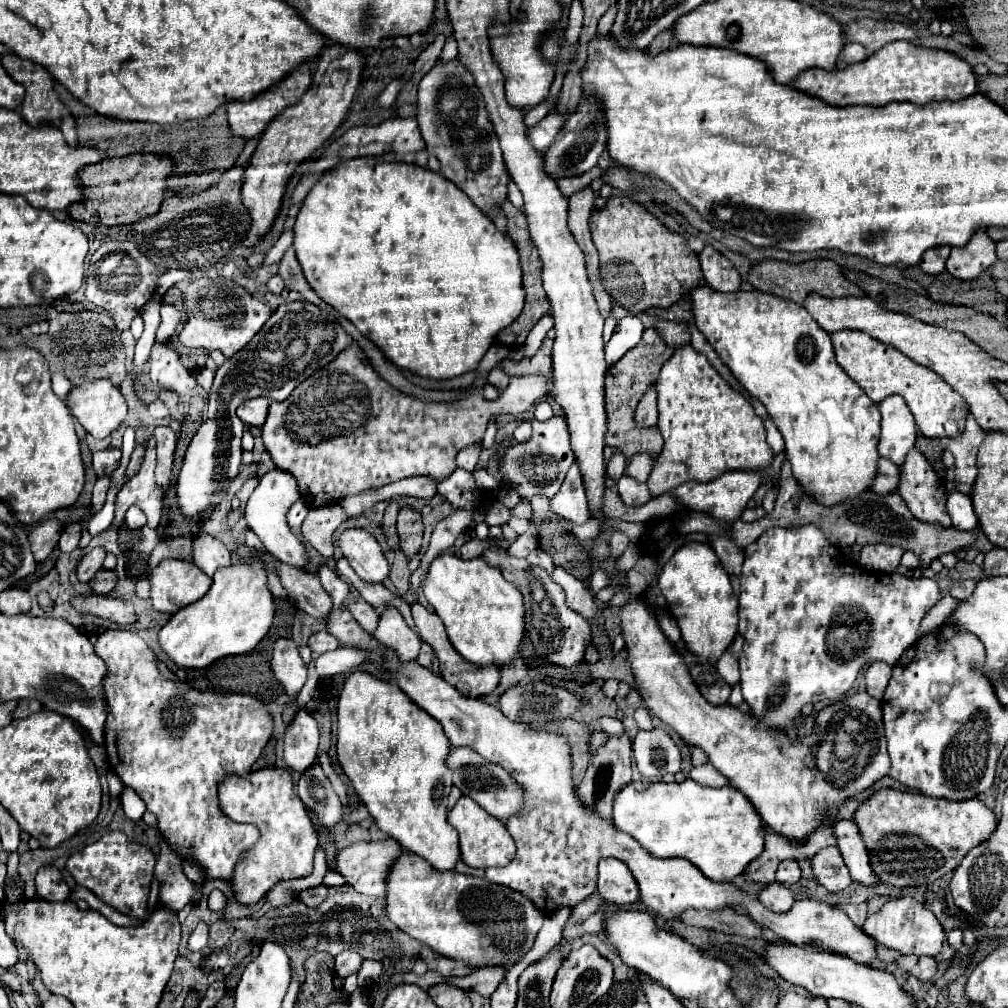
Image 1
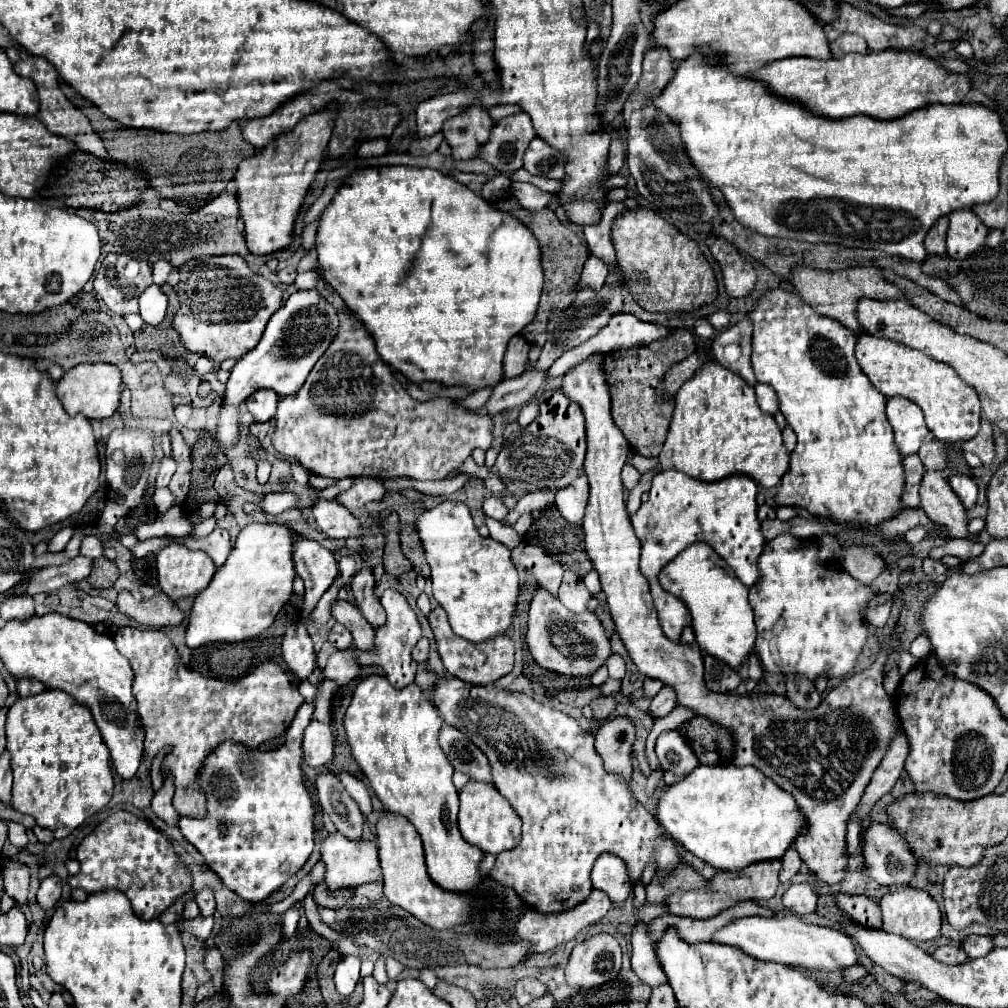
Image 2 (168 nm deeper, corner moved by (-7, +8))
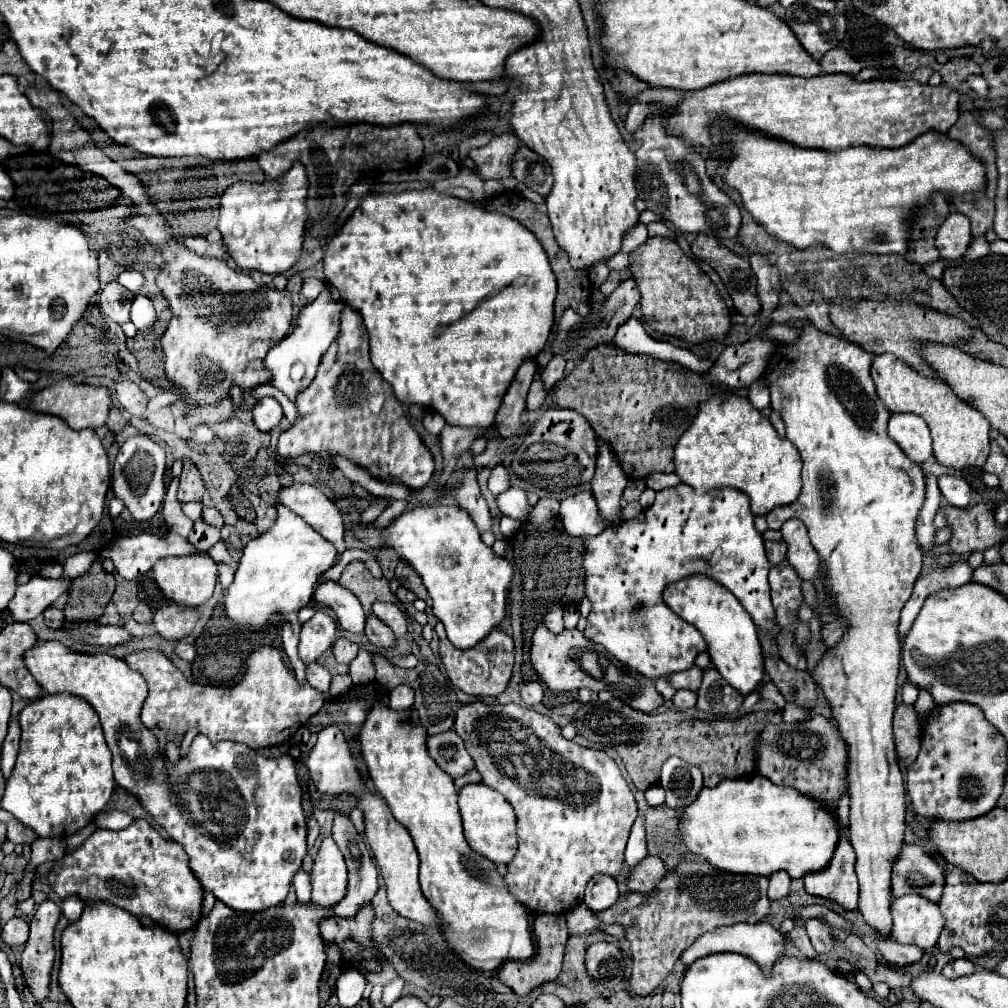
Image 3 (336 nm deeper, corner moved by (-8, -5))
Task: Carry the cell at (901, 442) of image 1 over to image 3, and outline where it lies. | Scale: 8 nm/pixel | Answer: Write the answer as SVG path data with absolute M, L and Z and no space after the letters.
M893 413L889 419L889 437L915 463L927 461L933 453L929 427L927 427L927 423L923 423L923 419L919 415Z

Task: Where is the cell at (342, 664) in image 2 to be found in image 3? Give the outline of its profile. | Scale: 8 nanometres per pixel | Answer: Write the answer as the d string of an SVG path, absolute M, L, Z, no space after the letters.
M361 649L355 661L349 665L349 677L353 679L353 685L369 683L375 679L375 667L371 663L371 653L367 649Z

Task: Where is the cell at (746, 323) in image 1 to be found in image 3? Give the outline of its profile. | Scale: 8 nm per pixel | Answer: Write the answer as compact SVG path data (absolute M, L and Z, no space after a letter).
M811 323L799 327L797 341L775 345L775 353L769 357L761 379L769 387L771 409L781 415L787 427L787 439L801 453L803 489L793 503L775 507L765 515L765 519L769 529L781 529L781 525L791 517L805 523L813 547L827 565L823 567L823 583L833 595L837 613L849 621L849 631L845 631L833 651L823 655L813 679L823 687L823 693L833 707L833 719L839 723L839 731L849 745L849 841L857 853L859 911L875 931L889 935L891 865L899 855L905 831L905 789L891 733L897 673L901 663L897 621L899 611L911 597L915 579L923 567L923 553L915 539L915 519L923 503L925 483L921 465L907 459L901 447L887 435L887 421L891 413L875 395L869 367L871 355L867 351L847 339L819 331Z

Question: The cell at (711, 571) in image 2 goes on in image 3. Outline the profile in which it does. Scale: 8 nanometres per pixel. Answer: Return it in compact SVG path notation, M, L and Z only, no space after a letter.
M687 575L663 591L663 601L681 619L701 631L711 663L723 675L723 679L731 683L731 687L735 687L741 695L749 695L759 685L763 677L763 655L757 639L757 627L729 589L711 577L707 579L707 575Z

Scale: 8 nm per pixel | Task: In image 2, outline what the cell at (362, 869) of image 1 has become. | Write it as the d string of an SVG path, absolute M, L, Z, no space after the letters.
M332 832L322 838L320 846L320 858L326 864L326 874L324 874L324 886L328 890L344 890L344 888L356 888L366 882L376 882L380 880L380 862L378 862L378 848L372 842L352 842L340 832Z

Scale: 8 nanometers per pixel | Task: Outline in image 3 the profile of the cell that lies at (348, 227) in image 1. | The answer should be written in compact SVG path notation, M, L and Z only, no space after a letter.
M411 189L403 193L381 193L363 197L353 215L339 229L339 235L329 239L323 255L323 271L327 285L337 289L341 301L359 311L359 315L363 317L371 341L371 363L379 369L383 379L391 383L395 397L407 405L419 403L425 407L433 407L445 417L447 423L455 423L461 427L489 429L493 425L495 411L501 405L501 397L505 395L515 371L525 359L535 357L543 349L553 325L553 301L557 283L549 259L535 235L531 235L531 231L527 231L521 223L515 223L515 219L511 217L499 215L482 205L457 199L453 195L439 193L435 189Z

